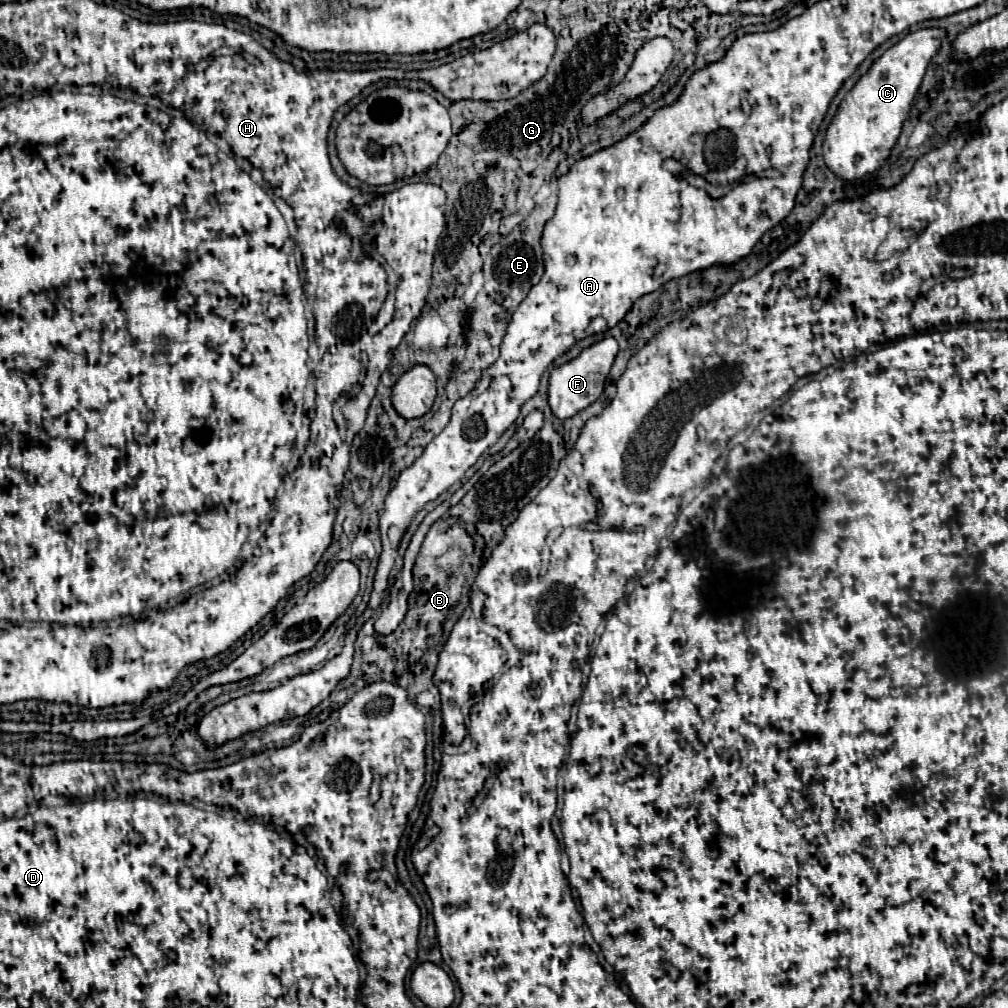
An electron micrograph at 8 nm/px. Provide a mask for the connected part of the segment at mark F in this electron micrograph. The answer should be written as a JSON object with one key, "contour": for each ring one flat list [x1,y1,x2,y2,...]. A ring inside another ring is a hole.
{"contour":[[603,338,587,348,581,350,581,354,577,358,573,358,571,362,557,366,551,370,549,376,549,406,553,410,553,414,561,420,575,416,579,410,591,406,601,394,603,394,603,384,605,378,609,374,609,368,615,360,619,352,619,344,615,338]]}

